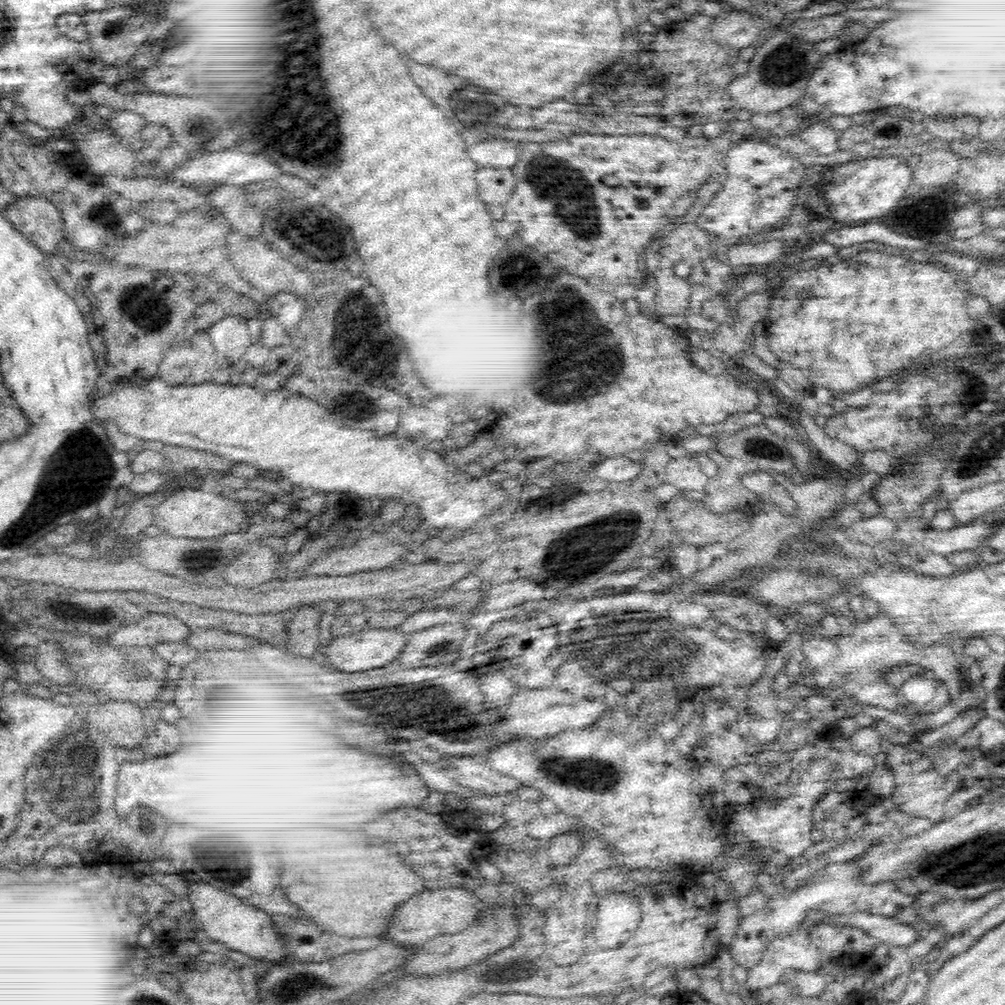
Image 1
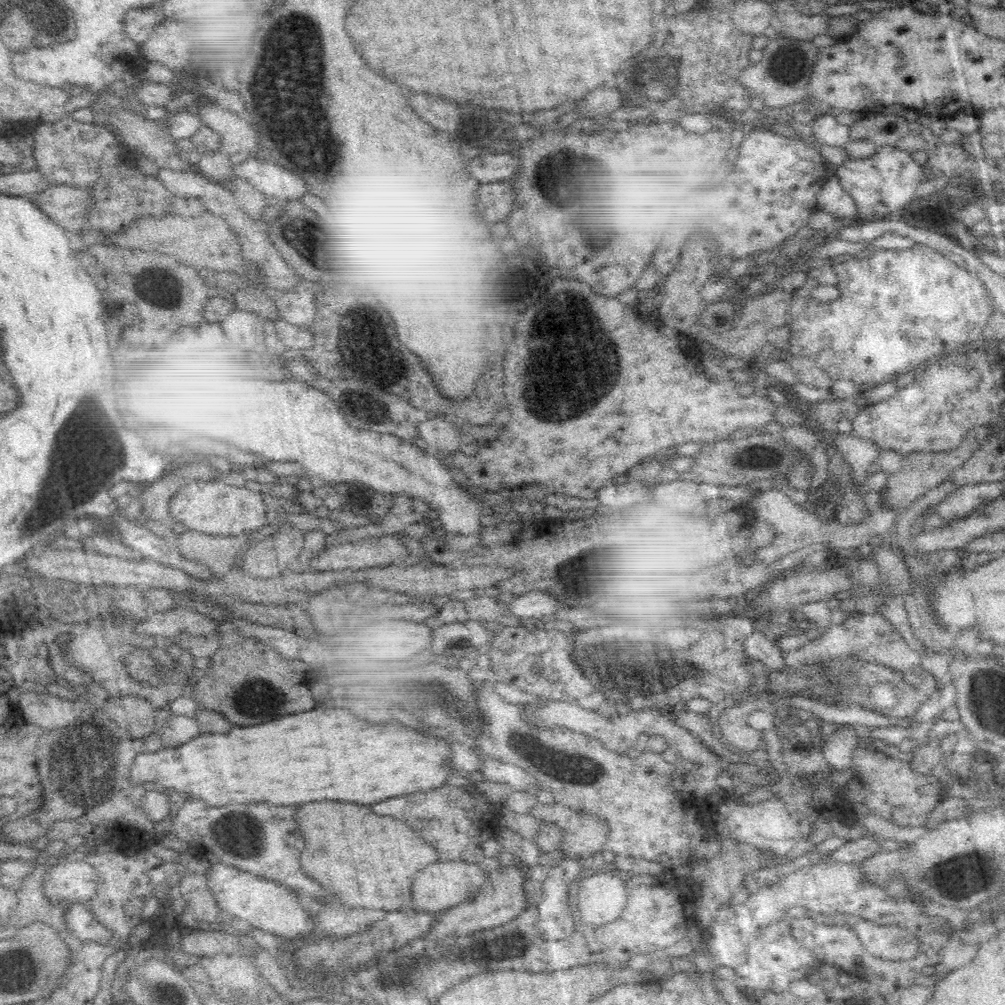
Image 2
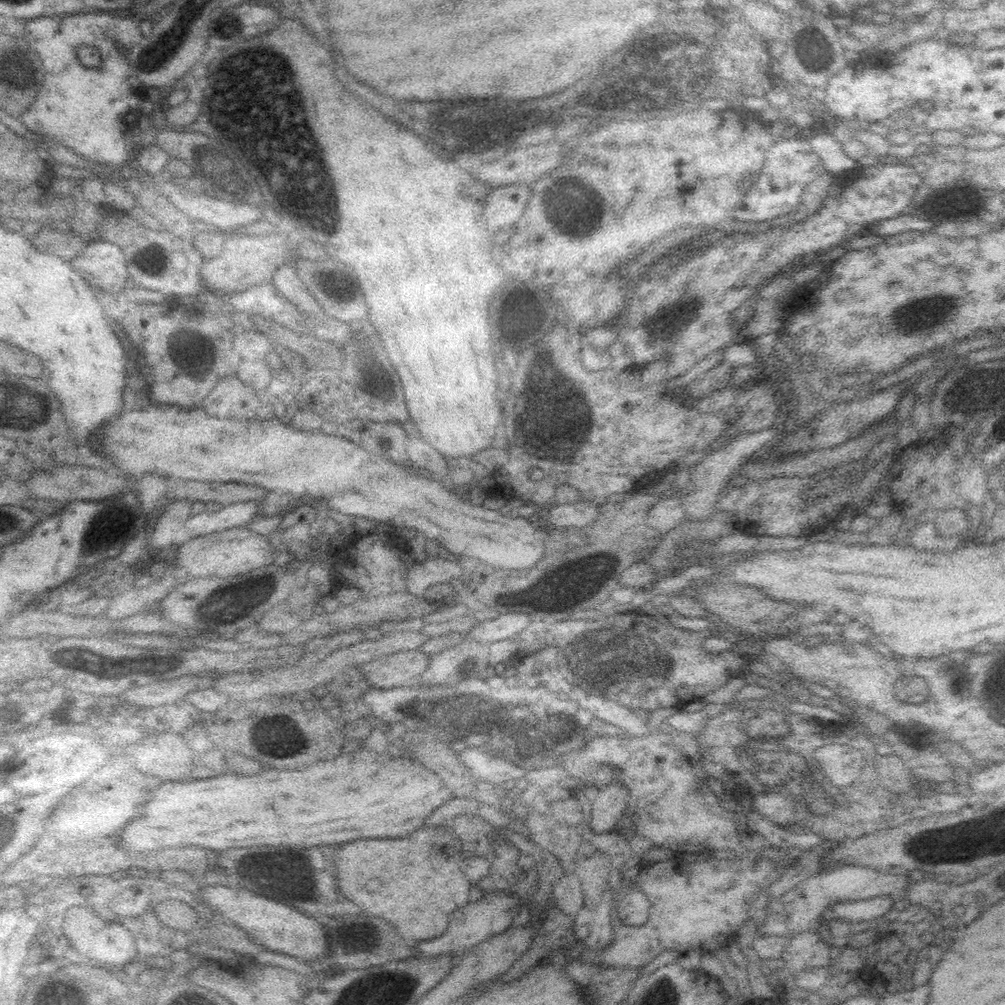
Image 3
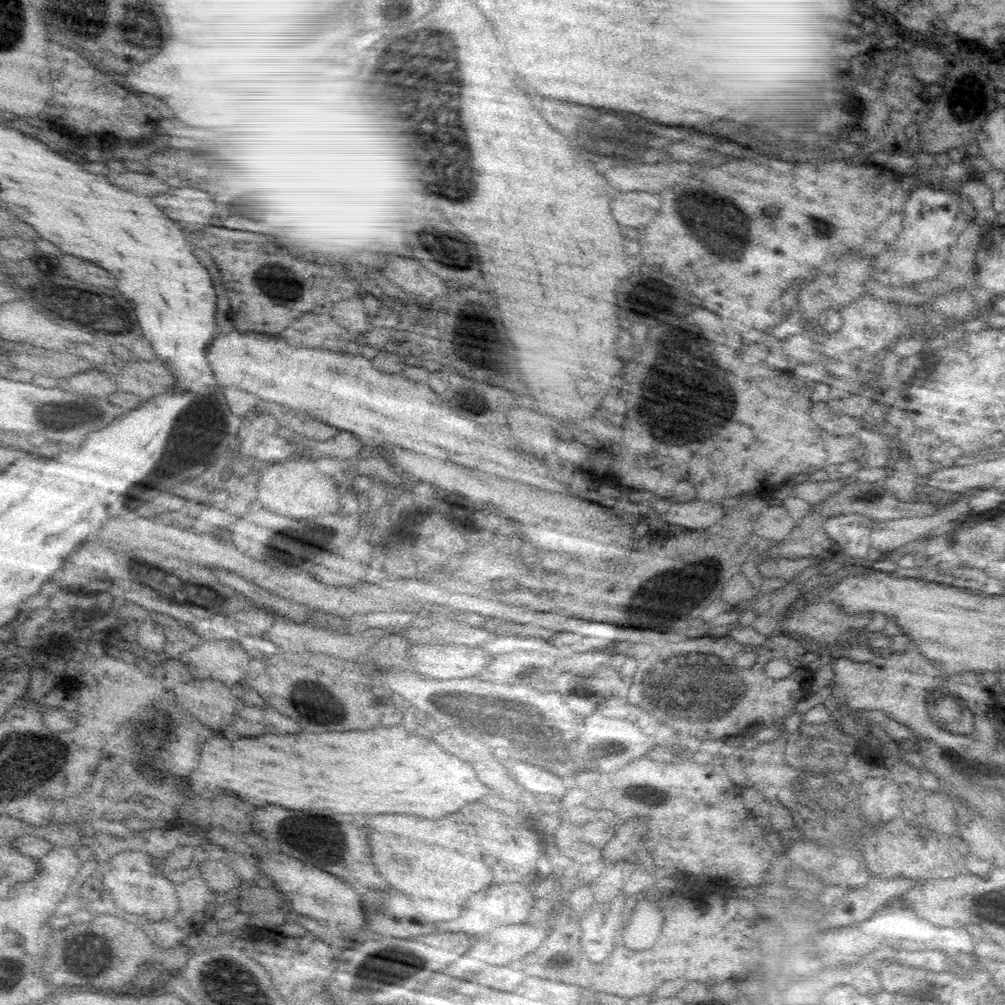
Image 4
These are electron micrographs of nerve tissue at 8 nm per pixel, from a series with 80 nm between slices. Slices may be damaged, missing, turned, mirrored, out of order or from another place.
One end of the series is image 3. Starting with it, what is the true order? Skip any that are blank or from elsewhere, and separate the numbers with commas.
3, 4, 1, 2

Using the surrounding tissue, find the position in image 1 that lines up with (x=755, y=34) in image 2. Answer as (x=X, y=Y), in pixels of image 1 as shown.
(x=738, y=46)

